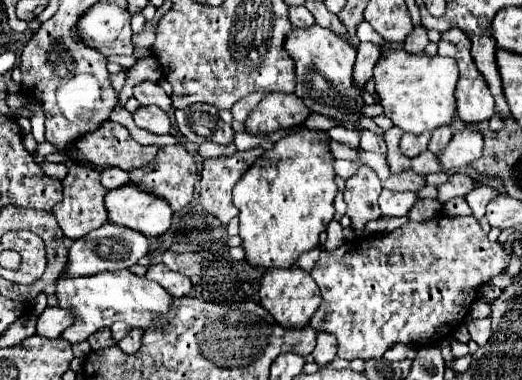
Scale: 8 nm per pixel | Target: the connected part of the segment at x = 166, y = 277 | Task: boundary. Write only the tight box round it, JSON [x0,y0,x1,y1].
[147,263,191,297]

